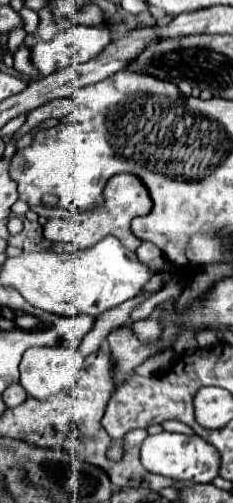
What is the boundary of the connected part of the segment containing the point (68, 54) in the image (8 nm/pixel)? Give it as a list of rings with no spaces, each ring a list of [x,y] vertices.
[[[75,24],[67,32],[59,32],[49,42],[37,42],[31,48],[31,64],[41,76],[53,74],[61,68],[69,68],[75,62],[83,64],[97,56],[111,42],[107,26],[83,26]]]

